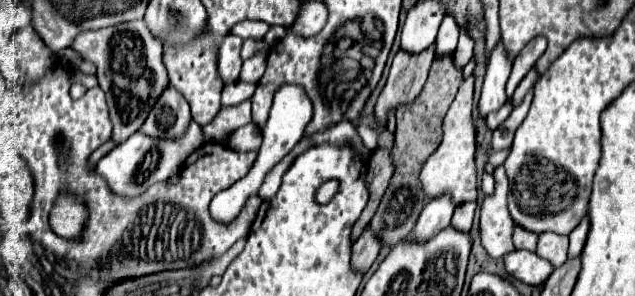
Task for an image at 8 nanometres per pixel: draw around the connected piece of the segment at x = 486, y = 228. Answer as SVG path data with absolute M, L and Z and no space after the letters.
M504 167L496 169L494 179L496 179L496 191L492 197L486 197L482 203L480 235L482 235L482 245L488 251L488 255L494 259L500 259L506 253L514 251L514 245L512 245L514 223L510 219L508 205L506 205L508 179L504 173Z

